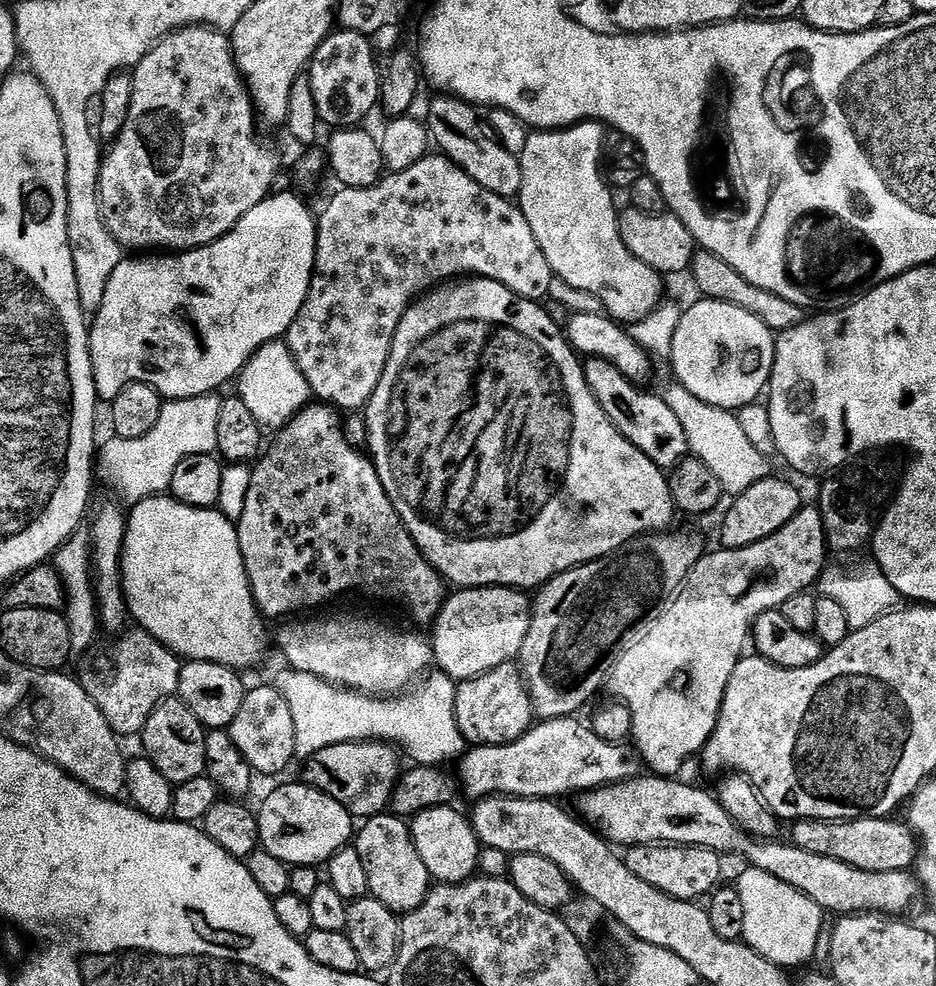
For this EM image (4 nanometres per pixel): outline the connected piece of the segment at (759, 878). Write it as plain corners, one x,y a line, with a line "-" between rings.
751,866
734,881
736,893
742,898
744,927
743,943
748,944
762,958
782,969
793,970
804,964
816,952
820,944
820,931
824,928
826,913
806,894
778,882
774,874

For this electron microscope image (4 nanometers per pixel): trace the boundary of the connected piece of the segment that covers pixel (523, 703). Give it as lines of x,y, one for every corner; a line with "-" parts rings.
515,663
503,664
473,680
461,680
456,685
454,710
458,730
469,745
509,744
533,727
534,713
528,685

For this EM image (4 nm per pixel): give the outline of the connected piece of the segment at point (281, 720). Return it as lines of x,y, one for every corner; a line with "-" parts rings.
260,686
245,693
242,707
228,729
229,736
255,773
282,771
295,757
294,720
289,704
277,687

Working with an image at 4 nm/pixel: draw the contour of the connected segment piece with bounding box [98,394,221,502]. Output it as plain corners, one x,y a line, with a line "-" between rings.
216,394
196,396
192,400
168,400
158,418
158,426
150,434
133,440
111,438
105,444
103,441
98,452
99,479
101,476
121,501
135,502
167,493
178,462
216,452
220,402
221,397

